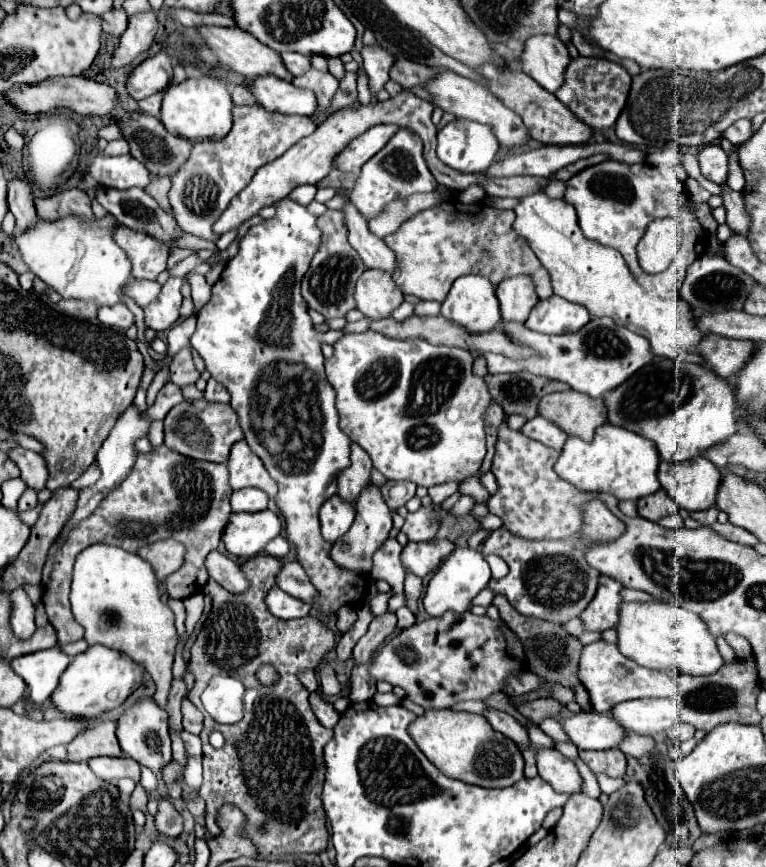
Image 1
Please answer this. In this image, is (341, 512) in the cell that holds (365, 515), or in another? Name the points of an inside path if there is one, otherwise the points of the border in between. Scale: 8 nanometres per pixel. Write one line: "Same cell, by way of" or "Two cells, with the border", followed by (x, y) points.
Two cells, with the border (333, 545), (342, 536), (345, 536), (346, 532), (349, 532), (350, 526), (354, 523), (356, 515), (354, 505)

